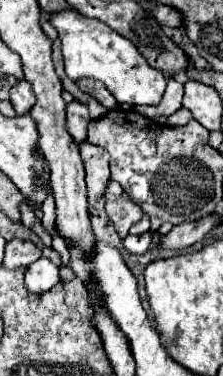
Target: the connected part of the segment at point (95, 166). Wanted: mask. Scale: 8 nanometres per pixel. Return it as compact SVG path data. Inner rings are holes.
M88 141L78 145L82 161L84 161L84 169L86 169L86 185L88 185L88 203L92 205L92 201L98 201L104 191L106 185L110 181L110 169L108 169L108 161L110 155L106 149L100 149Z

